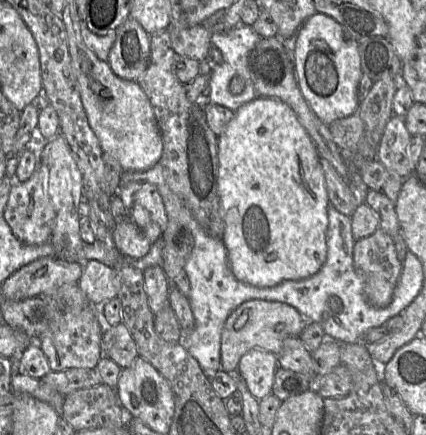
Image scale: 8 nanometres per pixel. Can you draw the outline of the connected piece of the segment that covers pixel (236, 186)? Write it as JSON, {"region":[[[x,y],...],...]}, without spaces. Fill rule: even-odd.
{"region":[[[258,96],[235,111],[234,117],[218,137],[218,194],[225,222],[222,241],[227,249],[230,268],[239,281],[260,288],[273,287],[286,280],[306,279],[321,269],[327,256],[326,234],[329,199],[325,176],[320,163],[320,155],[313,140],[287,103],[277,98]]]}

